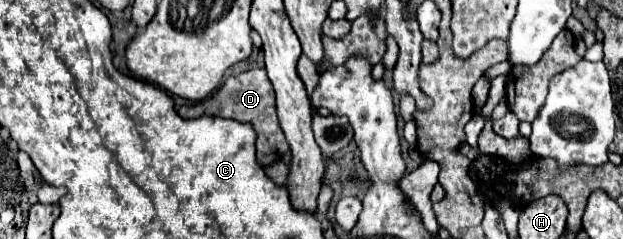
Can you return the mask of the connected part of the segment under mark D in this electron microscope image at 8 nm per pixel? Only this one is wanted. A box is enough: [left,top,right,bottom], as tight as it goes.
[179,69,289,167]

